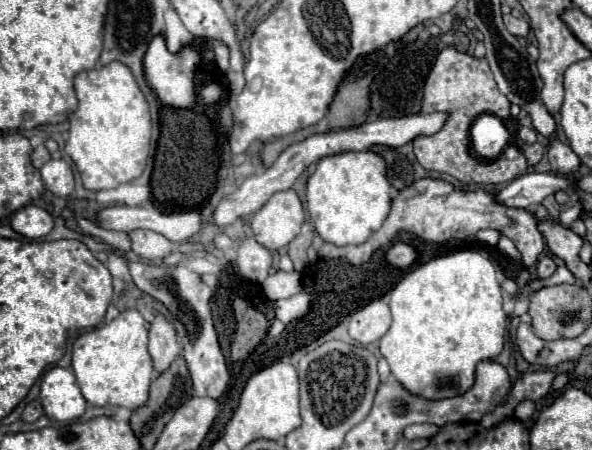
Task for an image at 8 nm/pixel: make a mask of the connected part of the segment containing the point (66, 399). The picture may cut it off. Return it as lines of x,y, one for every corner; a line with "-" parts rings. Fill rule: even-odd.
51,367
43,375
38,400
47,417
53,421
77,419
85,413
87,407
75,375
63,367

